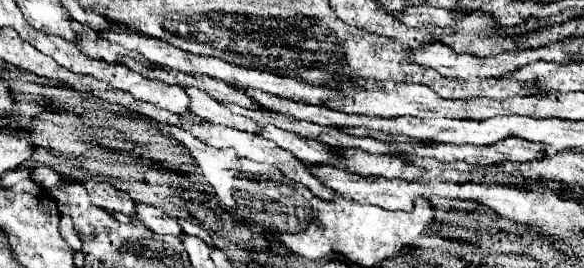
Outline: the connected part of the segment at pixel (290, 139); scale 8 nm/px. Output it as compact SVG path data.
M262 124L258 126L258 134L276 142L280 148L292 152L298 160L302 162L318 162L318 164L336 164L336 154L324 146L324 144L318 144L314 140L308 140L308 138L302 138L298 134L290 134L290 132L284 132L284 130L278 130L276 126L272 124Z

